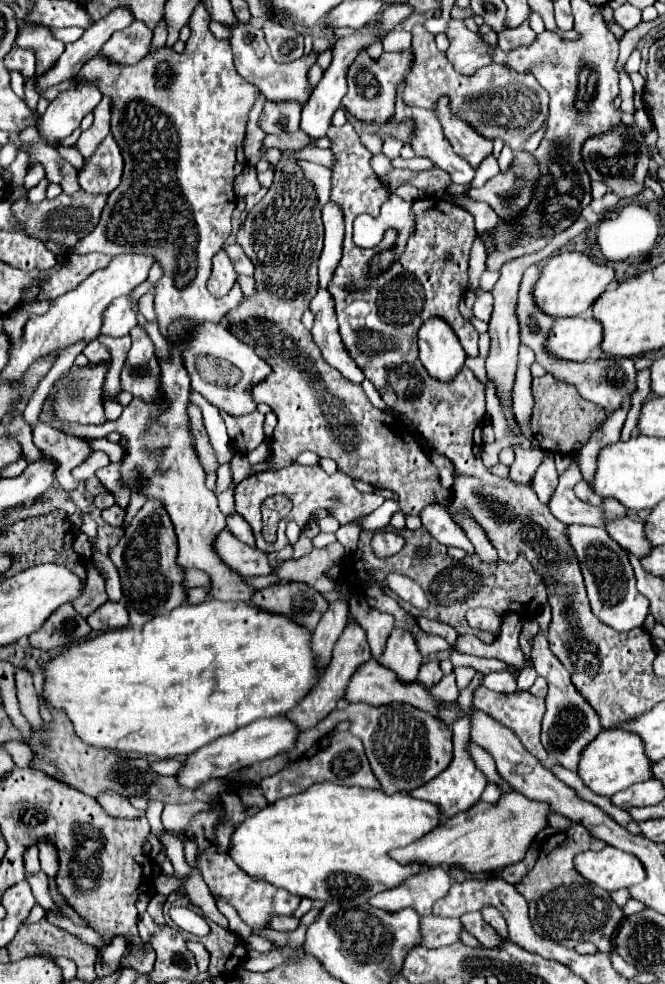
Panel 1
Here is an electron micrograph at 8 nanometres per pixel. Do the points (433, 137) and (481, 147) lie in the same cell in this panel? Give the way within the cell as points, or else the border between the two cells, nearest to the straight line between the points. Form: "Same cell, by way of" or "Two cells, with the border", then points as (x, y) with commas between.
Two cells, with the border (435, 111), (453, 150), (459, 156), (462, 156), (471, 165), (471, 168), (476, 171)

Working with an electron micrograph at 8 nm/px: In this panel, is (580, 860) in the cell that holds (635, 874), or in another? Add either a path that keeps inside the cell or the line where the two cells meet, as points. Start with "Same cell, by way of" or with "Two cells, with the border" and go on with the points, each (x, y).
Same cell, by way of (608, 864)

